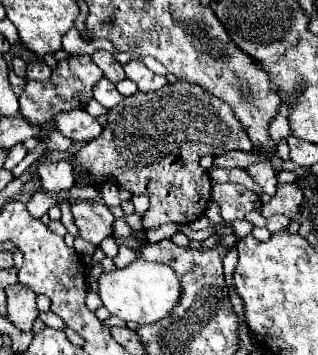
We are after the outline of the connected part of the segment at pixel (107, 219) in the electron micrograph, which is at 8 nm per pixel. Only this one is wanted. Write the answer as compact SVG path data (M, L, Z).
M75 202L73 218L81 232L81 238L99 246L105 238L113 236L113 214L101 202Z

